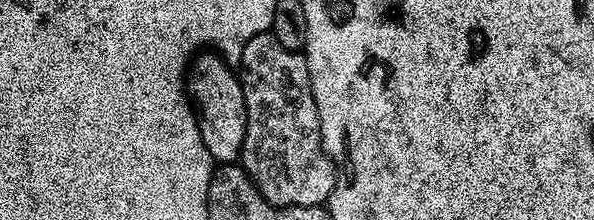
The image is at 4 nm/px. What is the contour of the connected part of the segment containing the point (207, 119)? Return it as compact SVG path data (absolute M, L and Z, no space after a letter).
M216 51L198 52L191 62L191 73L194 73L193 82L188 82L187 89L195 106L199 135L203 135L203 147L207 147L214 162L236 162L241 156L243 135L247 131L247 107L243 103L241 81L230 62Z

